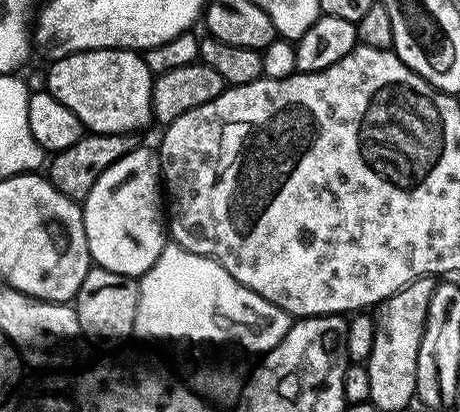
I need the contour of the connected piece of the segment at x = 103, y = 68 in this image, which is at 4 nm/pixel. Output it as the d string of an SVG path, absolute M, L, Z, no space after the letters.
M95 48L89 52L75 52L47 65L47 91L62 106L74 110L89 133L139 133L153 123L152 81L154 73L148 69L143 55L130 48Z

